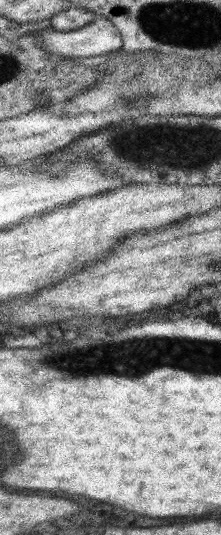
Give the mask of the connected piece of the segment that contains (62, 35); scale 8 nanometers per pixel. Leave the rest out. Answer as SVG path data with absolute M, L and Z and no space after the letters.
M96 16L91 23L70 32L58 32L51 26L36 30L36 41L44 51L60 57L93 57L122 46L120 33L107 19Z

